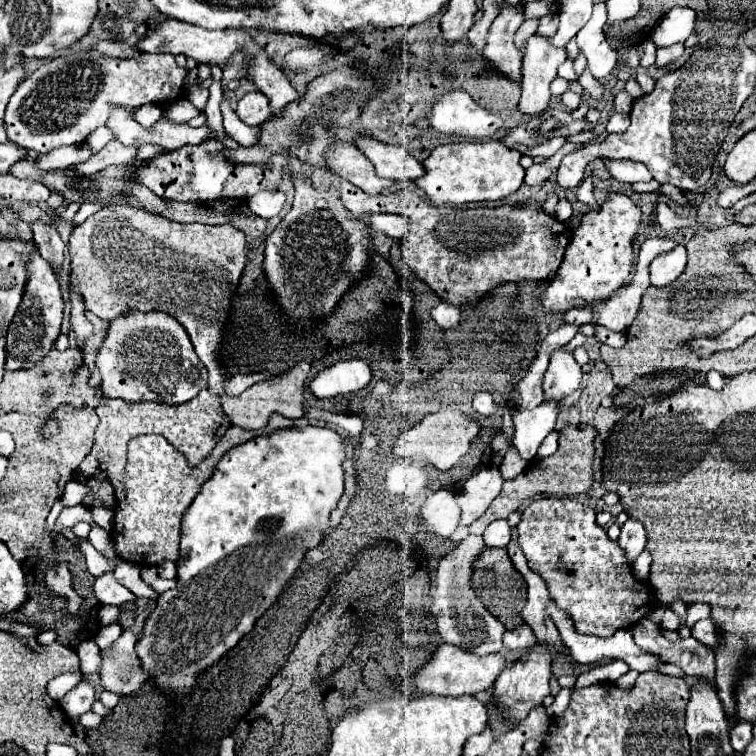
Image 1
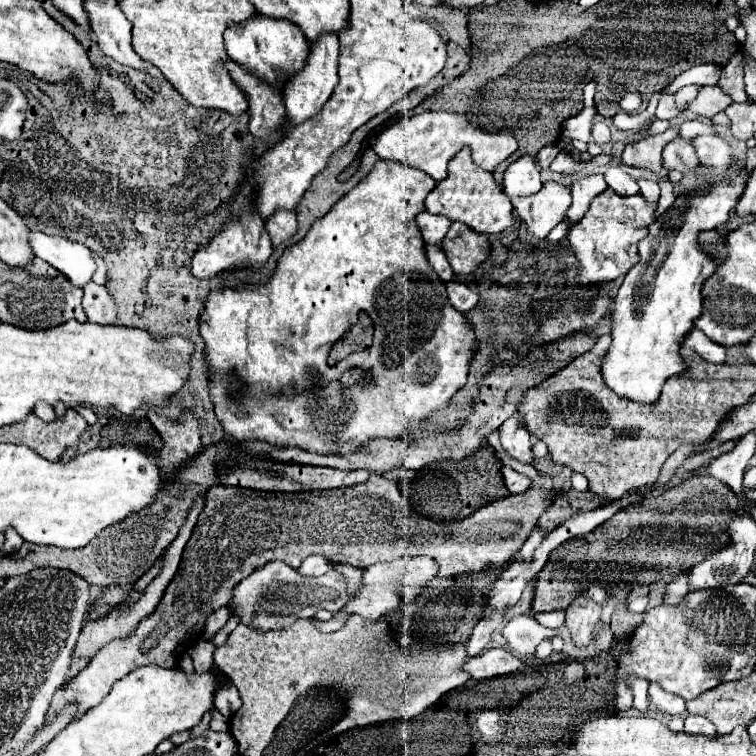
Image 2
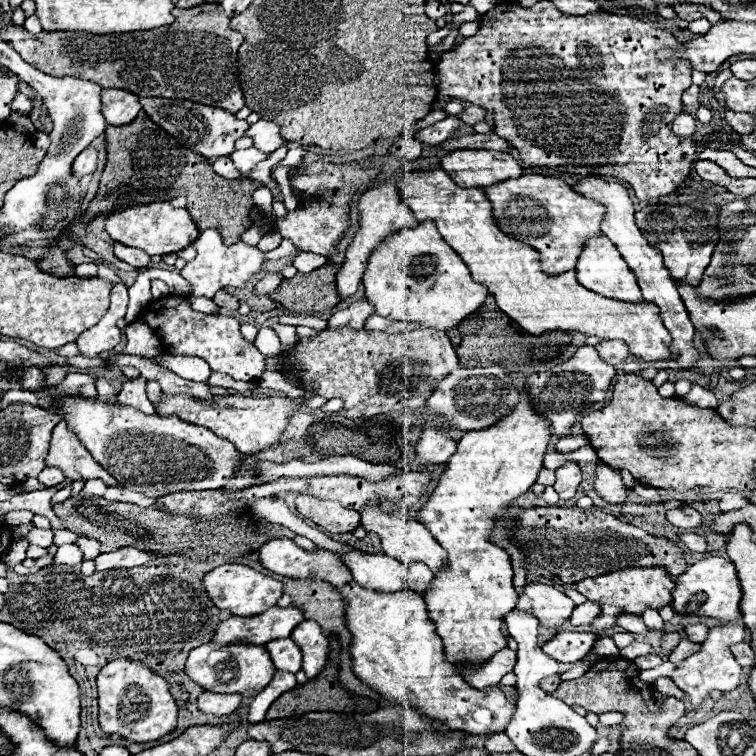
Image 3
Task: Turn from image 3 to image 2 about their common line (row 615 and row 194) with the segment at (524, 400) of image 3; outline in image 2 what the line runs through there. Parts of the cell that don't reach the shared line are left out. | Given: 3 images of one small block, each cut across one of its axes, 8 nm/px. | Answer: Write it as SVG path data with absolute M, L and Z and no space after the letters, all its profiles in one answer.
M462 148L450 162L448 162L448 176L436 184L436 188L426 198L426 210L432 214L446 216L448 220L458 220L470 226L476 232L492 234L504 232L514 224L512 204L502 190L502 186L494 180L494 176L472 162L470 148Z

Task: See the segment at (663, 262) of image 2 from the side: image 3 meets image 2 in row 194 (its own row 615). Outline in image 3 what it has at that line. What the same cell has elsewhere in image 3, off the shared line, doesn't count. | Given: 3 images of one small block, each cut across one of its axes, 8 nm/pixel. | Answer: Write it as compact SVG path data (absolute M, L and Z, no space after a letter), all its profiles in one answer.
M708 556L696 564L692 564L684 574L676 576L676 586L672 590L672 608L680 616L706 616L716 618L720 622L732 622L740 620L740 582L736 578L734 564L720 556Z

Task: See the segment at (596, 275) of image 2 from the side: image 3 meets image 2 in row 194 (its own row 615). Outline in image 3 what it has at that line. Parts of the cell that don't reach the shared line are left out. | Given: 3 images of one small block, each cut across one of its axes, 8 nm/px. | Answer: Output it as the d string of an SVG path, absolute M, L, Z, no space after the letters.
M630 568L630 570L620 570L620 572L596 576L592 580L582 580L582 582L574 584L574 588L580 594L584 594L590 602L600 604L600 614L592 622L592 626L596 632L604 632L616 624L616 618L620 614L642 616L642 612L646 608L660 610L662 606L670 604L670 600L672 600L670 588L674 588L674 582L670 580L670 576L666 574L664 568Z

